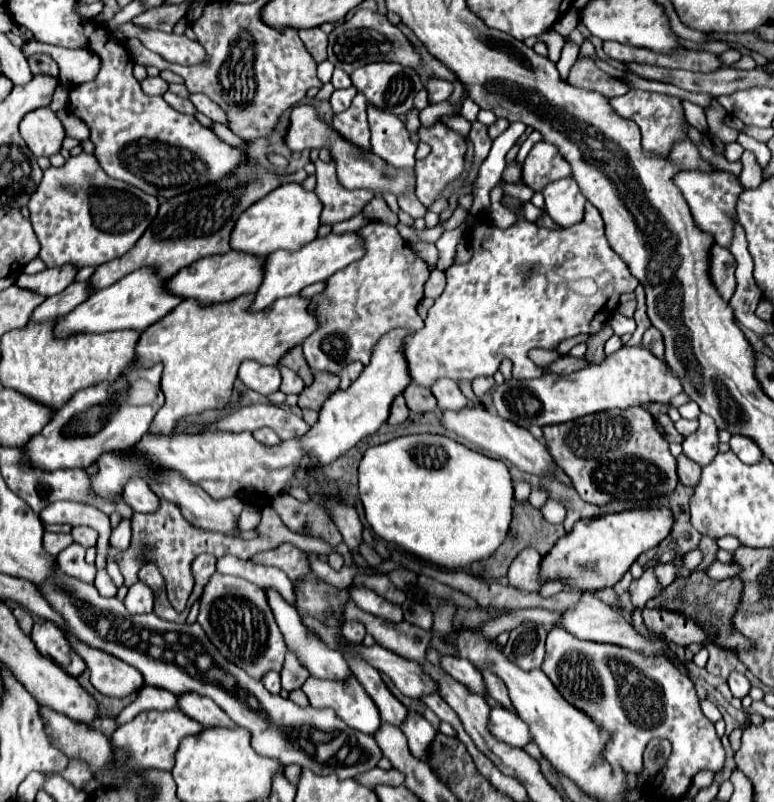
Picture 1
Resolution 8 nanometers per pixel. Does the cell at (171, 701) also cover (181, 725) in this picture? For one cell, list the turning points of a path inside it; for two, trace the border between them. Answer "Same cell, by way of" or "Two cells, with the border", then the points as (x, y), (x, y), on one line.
Two cells, with the border (118, 726), (122, 726), (126, 723), (132, 722), (139, 714), (141, 714), (141, 712), (150, 712), (151, 710), (161, 712), (179, 710)

